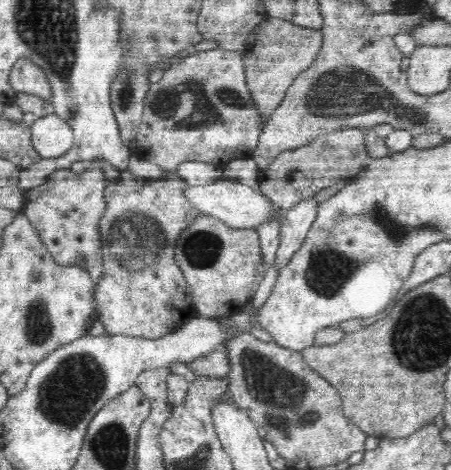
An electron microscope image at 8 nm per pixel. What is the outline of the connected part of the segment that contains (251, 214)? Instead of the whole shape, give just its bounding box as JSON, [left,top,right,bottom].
[184,179,278,229]

